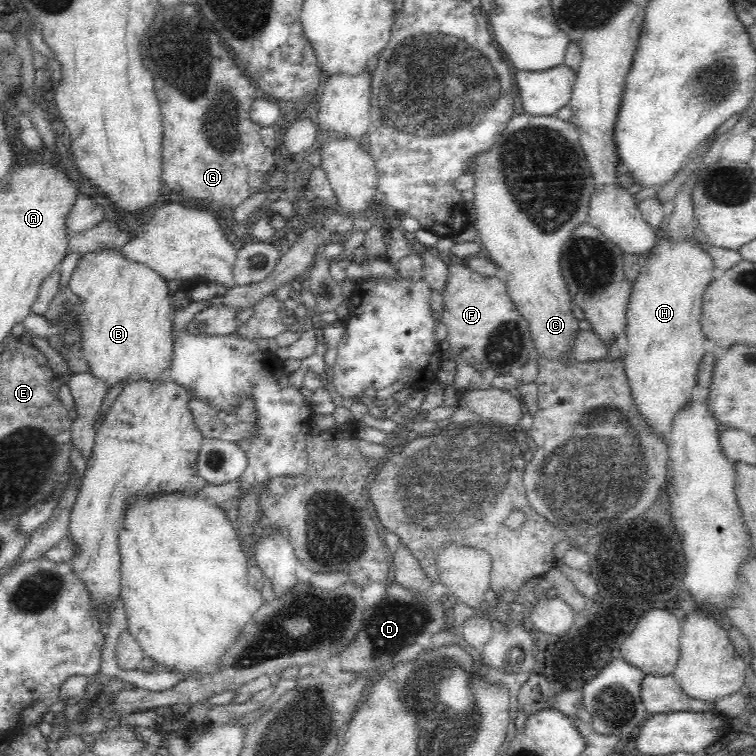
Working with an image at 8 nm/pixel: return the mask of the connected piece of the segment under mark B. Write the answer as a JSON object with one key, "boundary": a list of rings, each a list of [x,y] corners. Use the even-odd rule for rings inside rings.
{"boundary":[[[104,246],[80,254],[69,288],[81,299],[81,354],[90,373],[108,381],[110,387],[127,379],[130,382],[167,375],[174,344],[174,314],[172,292],[163,275],[143,262],[128,258],[120,246]]]}

